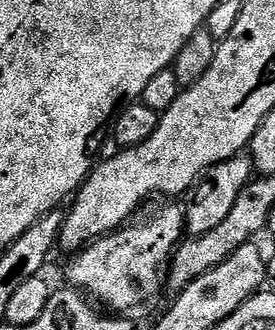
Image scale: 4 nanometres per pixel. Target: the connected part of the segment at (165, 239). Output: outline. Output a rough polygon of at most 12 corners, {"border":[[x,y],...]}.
{"border":[[161,207],[76,252],[68,286],[113,313],[160,293],[186,234]]}

